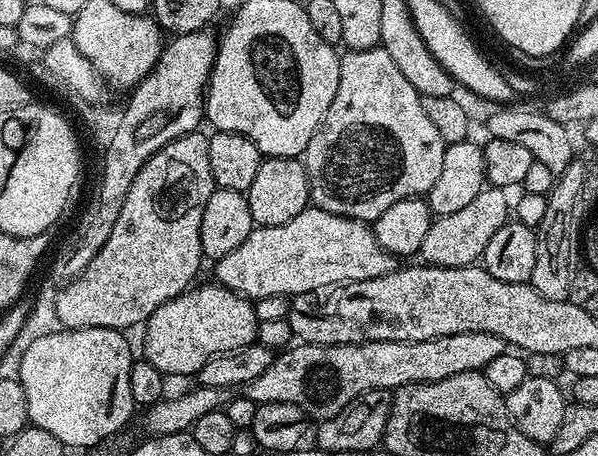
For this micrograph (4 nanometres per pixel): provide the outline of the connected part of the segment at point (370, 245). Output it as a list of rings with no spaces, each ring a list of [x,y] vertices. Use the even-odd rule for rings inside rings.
[[[308,207],[301,211],[301,215],[293,215],[289,223],[261,225],[252,229],[249,239],[245,239],[245,243],[241,243],[237,251],[229,251],[229,255],[214,262],[213,268],[214,280],[227,289],[240,293],[242,297],[258,299],[269,295],[281,295],[290,299],[298,293],[313,291],[317,287],[343,285],[346,281],[377,279],[381,275],[392,273],[397,268],[397,261],[383,250],[381,243],[377,243],[375,230],[368,222]]]

